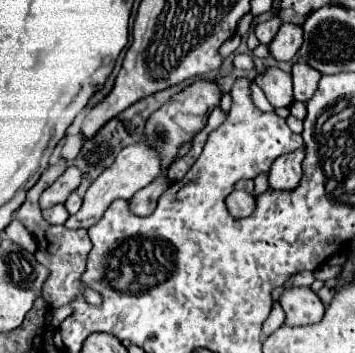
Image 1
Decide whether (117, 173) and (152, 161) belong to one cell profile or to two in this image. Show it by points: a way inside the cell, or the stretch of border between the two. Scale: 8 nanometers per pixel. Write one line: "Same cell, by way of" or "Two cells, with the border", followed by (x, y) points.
Same cell, by way of (128, 178)

